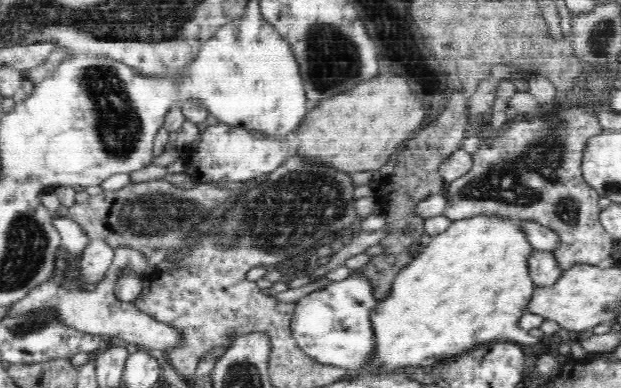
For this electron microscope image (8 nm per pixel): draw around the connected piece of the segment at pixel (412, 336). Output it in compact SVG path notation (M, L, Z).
M478 213L452 221L446 231L431 236L424 251L398 272L393 293L373 313L379 359L368 371L435 368L437 363L446 361L455 353L494 339L534 345L537 340L519 326L520 316L527 310L537 289L529 270L530 257L537 249L530 243L525 223L521 218Z

